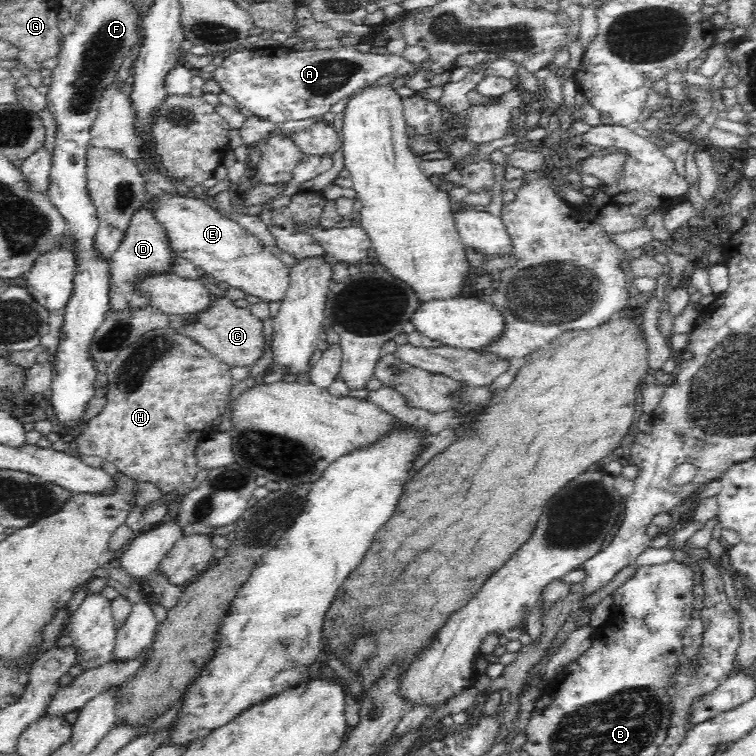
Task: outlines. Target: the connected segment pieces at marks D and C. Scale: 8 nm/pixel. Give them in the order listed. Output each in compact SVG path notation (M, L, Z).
M148 199L146 205L148 205L146 210L142 208L142 210L138 210L134 214L134 218L132 218L126 234L123 235L118 250L112 254L112 260L109 263L111 280L108 308L110 309L120 310L135 306L144 309L147 303L142 299L142 295L136 291L135 282L146 271L168 271L172 257L175 257L175 254L167 246L159 224L151 216L151 206L153 205L151 200Z
M226 292L212 294L210 301L212 303L209 307L194 311L190 315L169 315L168 326L178 334L183 334L202 345L230 367L252 367L262 356L266 346L262 332L263 320L254 316L248 307L236 306L234 300L226 296Z

